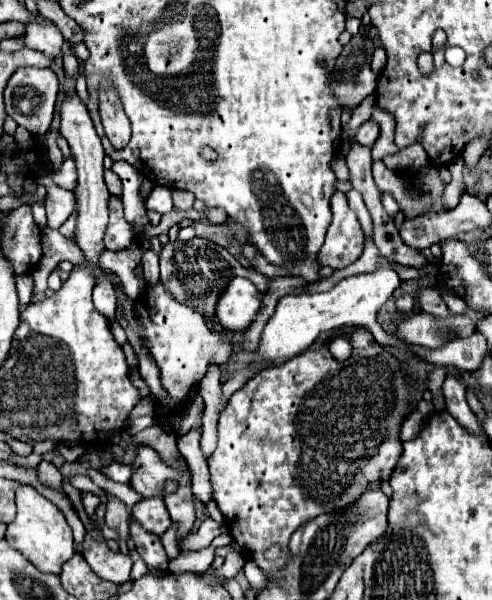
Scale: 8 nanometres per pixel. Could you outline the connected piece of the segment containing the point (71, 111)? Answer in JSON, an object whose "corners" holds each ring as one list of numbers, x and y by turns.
{"corners":[[75,95,65,99,61,105,61,129,59,131,71,147,71,155,75,157,77,175,79,175,77,189,75,189,77,211,79,211,77,229,75,229,77,245,85,253,87,261,97,265,97,257,103,251,103,233,105,233,105,225,107,225,107,199,109,199,109,191,107,191,105,181,103,181,105,151,101,147,101,139,95,133,95,127,93,127,93,121,89,117,87,107]]}

